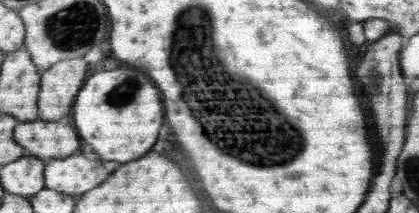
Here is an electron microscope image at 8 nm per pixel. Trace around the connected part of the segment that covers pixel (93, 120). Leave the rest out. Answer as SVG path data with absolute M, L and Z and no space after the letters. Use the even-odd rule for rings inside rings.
M132 68L94 73L78 94L72 113L76 130L81 136L84 134L84 142L92 146L102 161L116 160L122 164L144 156L158 140L164 122L160 90L148 82L144 72Z

